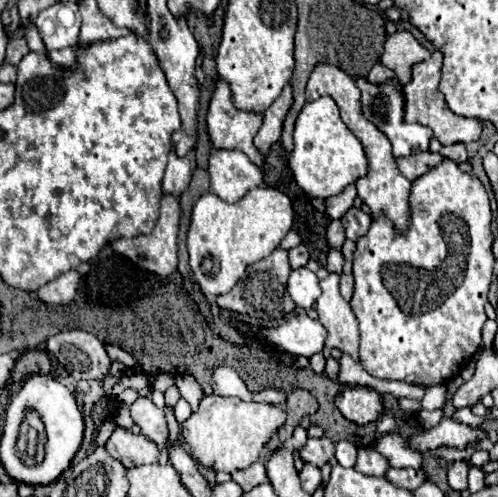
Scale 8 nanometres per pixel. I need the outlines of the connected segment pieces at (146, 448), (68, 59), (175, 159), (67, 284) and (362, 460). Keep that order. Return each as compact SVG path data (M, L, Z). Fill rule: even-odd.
M114 429L104 445L106 453L120 461L124 467L136 467L144 463L156 463L160 451L144 435L134 435L124 429Z
M72 47L72 49L60 49L60 51L56 51L56 53L48 53L48 57L52 59L52 61L56 61L56 63L60 63L60 65L76 65L76 47Z
M172 147L170 157L168 157L168 165L166 165L166 173L162 179L164 193L180 197L182 191L188 187L188 181L192 177L192 169L194 169L194 159L192 157L178 157Z
M66 271L42 289L38 289L38 299L44 303L54 303L54 305L64 305L70 303L76 295L80 283L80 273L78 271Z
M360 447L358 449L358 461L356 461L354 469L364 473L364 475L382 477L388 469L388 461L378 451L374 451L372 447Z

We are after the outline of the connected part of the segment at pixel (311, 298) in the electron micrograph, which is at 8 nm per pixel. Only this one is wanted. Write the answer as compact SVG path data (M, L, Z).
M300 267L300 269L294 269L290 273L290 279L288 279L288 293L292 297L292 301L302 307L302 309L312 309L312 305L316 303L316 299L320 297L320 285L318 285L318 277L306 269L306 267Z

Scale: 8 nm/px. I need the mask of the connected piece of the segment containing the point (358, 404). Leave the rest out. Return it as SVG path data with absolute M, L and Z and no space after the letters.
M358 387L358 395L338 395L336 407L340 409L344 419L356 425L366 425L382 415L384 401L378 391L368 387Z

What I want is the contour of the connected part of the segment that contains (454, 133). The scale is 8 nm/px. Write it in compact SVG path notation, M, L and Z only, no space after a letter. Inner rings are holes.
M434 51L430 59L418 63L418 65L414 67L412 81L402 87L404 97L406 97L406 115L404 115L404 121L408 121L408 123L418 121L418 123L430 127L430 129L434 131L434 137L436 137L442 145L478 141L478 139L480 139L480 133L482 133L482 121L456 115L456 113L452 113L452 111L448 109L448 105L446 105L446 101L444 101L444 95L442 95L440 89L438 89L438 85L440 85L440 75L442 75L442 53L440 53L440 51Z

